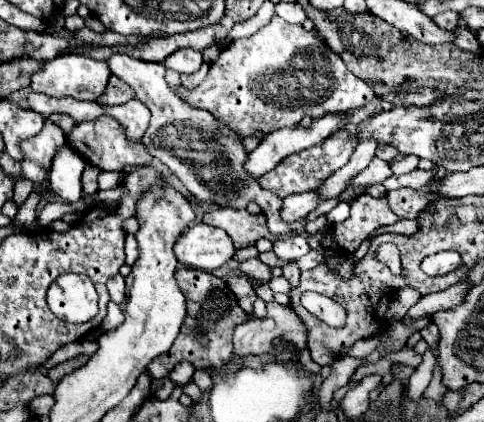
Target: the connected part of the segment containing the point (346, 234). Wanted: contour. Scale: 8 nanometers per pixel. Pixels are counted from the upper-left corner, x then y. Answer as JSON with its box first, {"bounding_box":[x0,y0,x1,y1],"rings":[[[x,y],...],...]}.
{"bounding_box":[332,195,398,253],"rings":[[[358,195],[350,203],[350,217],[332,227],[332,241],[338,249],[354,253],[360,247],[360,243],[372,233],[372,229],[396,221],[398,215],[392,213],[386,195],[378,199],[370,195]]]}

